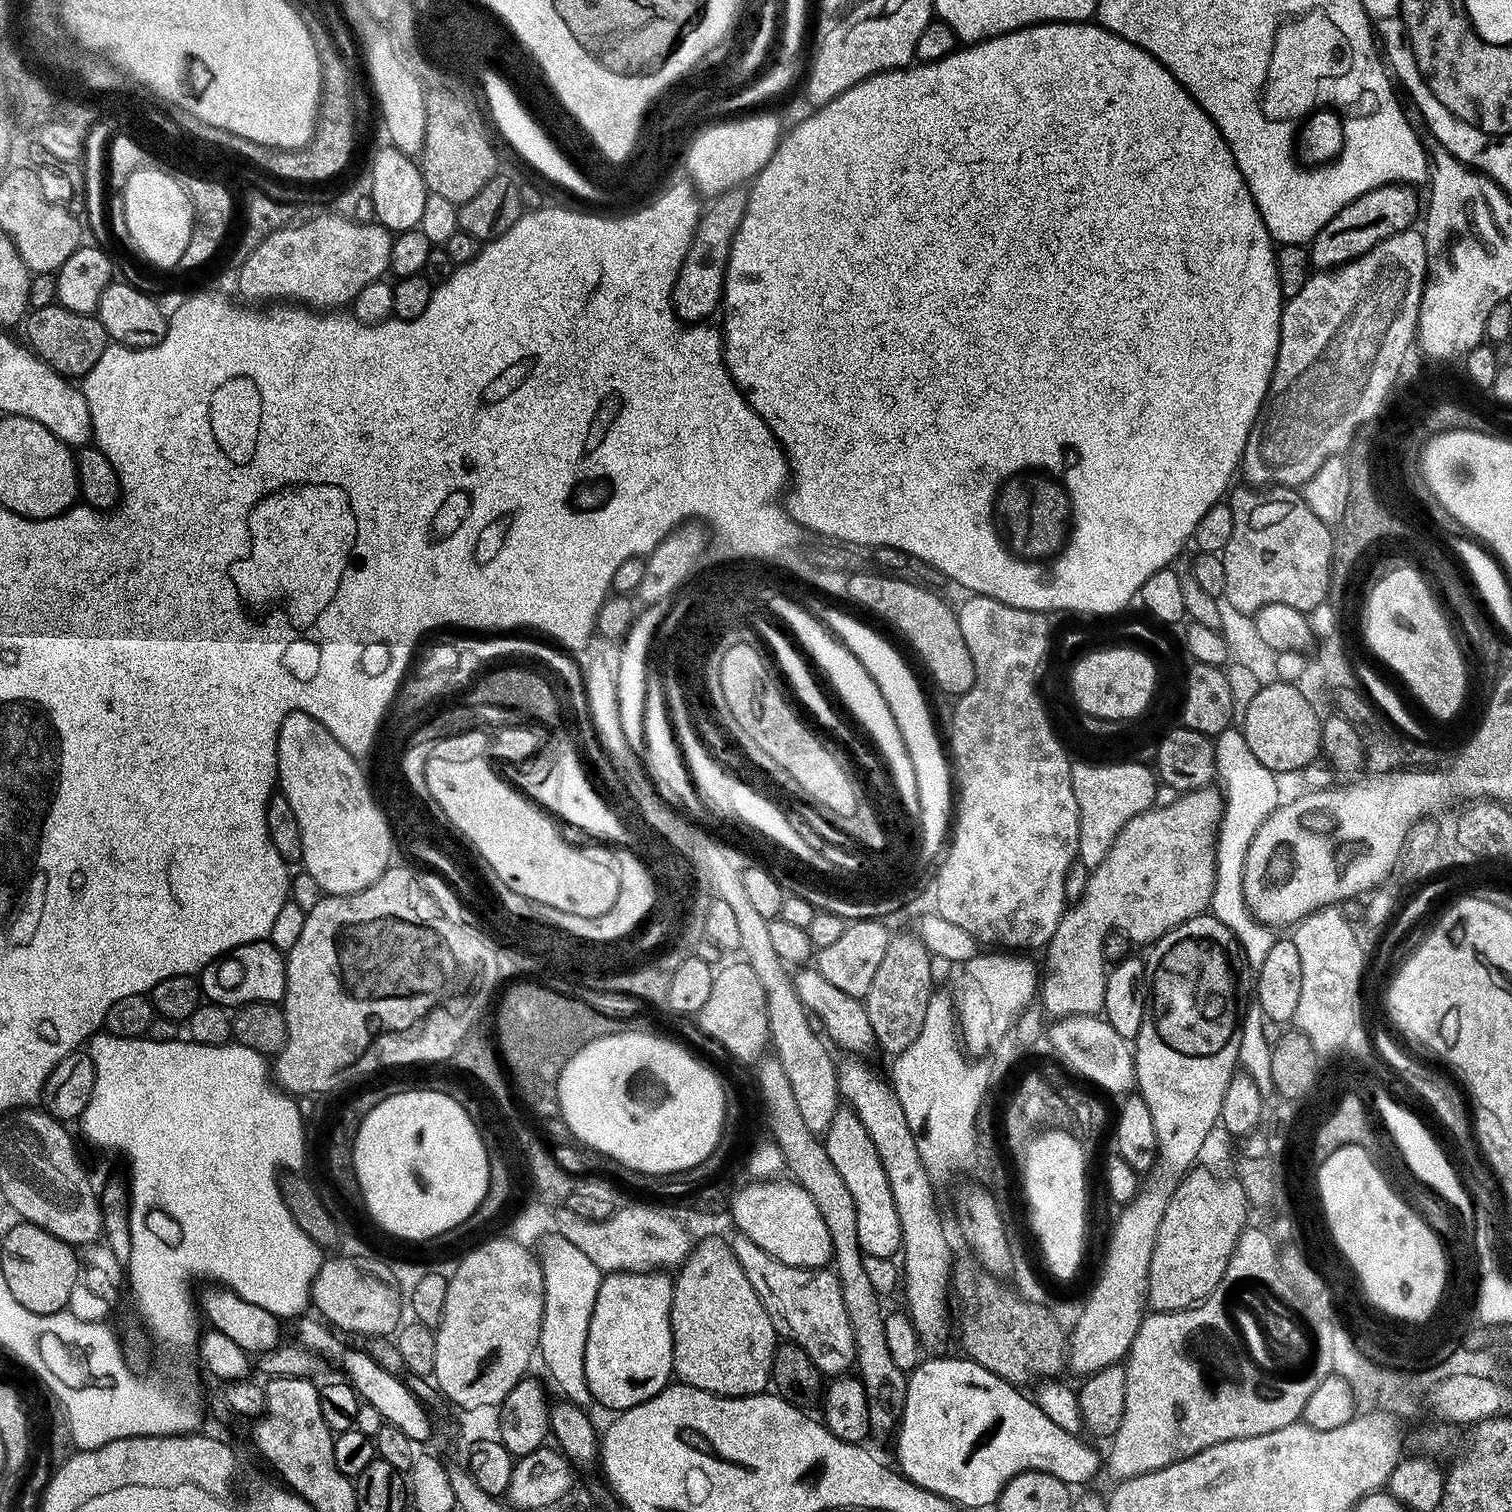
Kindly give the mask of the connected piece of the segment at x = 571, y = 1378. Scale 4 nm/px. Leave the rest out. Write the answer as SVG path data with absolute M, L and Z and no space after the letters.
M550 1234L543 1239L542 1244L546 1246L544 1254L540 1256L544 1306L538 1352L549 1374L556 1379L557 1386L568 1395L565 1397L577 1406L584 1406L590 1400L584 1369L586 1334L604 1276L596 1264L566 1238Z

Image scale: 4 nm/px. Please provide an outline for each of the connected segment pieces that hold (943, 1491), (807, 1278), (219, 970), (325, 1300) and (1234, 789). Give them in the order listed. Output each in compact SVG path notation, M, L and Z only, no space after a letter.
M936 1356L933 1360L927 1358L919 1361L918 1367L907 1377L908 1389L906 1390L906 1400L904 1413L901 1414L900 1422L894 1432L896 1438L896 1460L899 1471L910 1482L914 1482L918 1486L922 1486L926 1490L930 1490L934 1494L938 1494L942 1498L952 1501L953 1505L964 1508L984 1508L987 1504L995 1505L1000 1499L1000 1492L1013 1480L1019 1472L1045 1472L1046 1474L1054 1474L1054 1478L1058 1478L1062 1483L1075 1486L1075 1484L1084 1484L1099 1468L1102 1468L1102 1456L1099 1456L1094 1449L1088 1444L1080 1441L1081 1437L1074 1433L1068 1433L1057 1423L1052 1422L1050 1418L1042 1412L1036 1402L1023 1396L1021 1389L1015 1384L1006 1381L992 1373L988 1369L984 1369L978 1362L969 1358L961 1358L955 1360L952 1356Z
M739 1234L733 1235L733 1237L731 1237L730 1243L734 1254L738 1258L742 1270L746 1270L746 1278L750 1278L750 1286L754 1286L754 1290L758 1294L762 1306L768 1312L768 1317L771 1318L777 1333L785 1341L806 1350L806 1354L812 1359L812 1365L821 1374L828 1375L829 1372L829 1377L836 1378L847 1373L844 1371L848 1367L851 1369L857 1363L855 1338L852 1333L850 1318L846 1316L846 1304L843 1301L839 1278L835 1271L828 1266L822 1268L790 1266L786 1262L778 1262L773 1256L766 1254L766 1250L754 1246L754 1242L750 1242L750 1238Z
M255 940L238 946L199 973L198 983L205 1001L236 1010L250 1003L275 1004L283 1001L286 990L286 956L268 940Z
M339 1254L333 1256L333 1260L325 1259L321 1263L314 1278L311 1307L316 1307L321 1312L317 1313L341 1333L357 1332L361 1338L395 1333L400 1328L400 1289L395 1284L391 1267L380 1260L372 1260L371 1255L356 1259Z
M1237 727L1227 728L1214 738L1216 776L1220 781L1224 781L1222 794L1224 798L1224 811L1220 819L1220 826L1217 832L1216 841L1216 874L1214 894L1211 896L1209 904L1211 915L1214 915L1220 922L1226 925L1232 932L1237 943L1241 948L1243 959L1248 960L1248 964L1253 971L1259 971L1262 963L1265 962L1270 947L1276 939L1273 929L1265 924L1257 922L1245 905L1244 898L1244 864L1246 850L1253 840L1254 834L1257 832L1258 826L1274 811L1280 804L1278 798L1278 782L1277 775L1264 766L1258 758L1250 751L1250 746L1246 745L1244 733Z

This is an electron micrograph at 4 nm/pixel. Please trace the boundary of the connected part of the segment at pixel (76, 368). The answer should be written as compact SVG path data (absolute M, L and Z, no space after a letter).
M59 302L32 308L23 321L28 335L26 344L33 352L67 378L82 378L96 365L110 343L102 322L95 316L83 316L66 310Z

